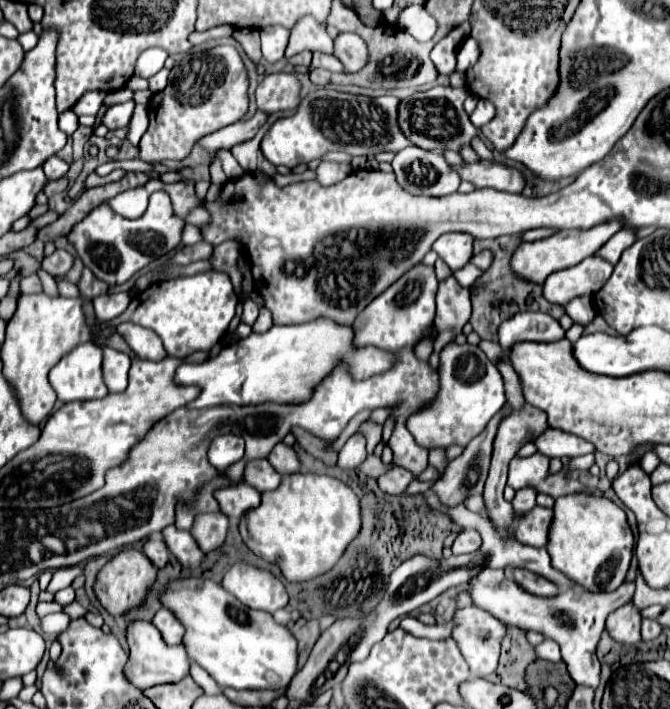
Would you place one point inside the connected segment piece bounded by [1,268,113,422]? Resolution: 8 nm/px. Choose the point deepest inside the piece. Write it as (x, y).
(44, 328)

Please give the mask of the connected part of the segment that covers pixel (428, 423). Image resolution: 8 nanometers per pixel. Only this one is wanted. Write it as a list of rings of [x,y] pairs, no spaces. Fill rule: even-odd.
[[[455,342],[447,344],[441,350],[439,374],[441,374],[441,394],[437,394],[437,402],[433,402],[433,406],[425,406],[421,414],[413,414],[413,418],[409,418],[409,432],[425,448],[451,446],[451,444],[467,446],[477,434],[485,430],[489,420],[507,402],[503,378],[495,368],[495,364],[479,350],[479,346],[473,344],[459,346]]]

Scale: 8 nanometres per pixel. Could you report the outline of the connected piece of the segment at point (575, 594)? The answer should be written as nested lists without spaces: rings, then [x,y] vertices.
[[[483,570],[471,582],[471,598],[475,606],[485,608],[505,624],[513,624],[523,630],[537,630],[543,636],[555,640],[561,646],[563,662],[567,664],[567,670],[575,684],[589,686],[593,690],[599,686],[601,666],[595,656],[595,648],[605,628],[605,620],[613,610],[625,606],[633,598],[633,590],[635,580],[621,584],[613,594],[589,594],[587,590],[579,590],[575,586],[567,592],[561,592],[557,598],[533,598],[525,594],[525,590],[521,590],[515,582],[507,580],[505,572],[501,570]]]

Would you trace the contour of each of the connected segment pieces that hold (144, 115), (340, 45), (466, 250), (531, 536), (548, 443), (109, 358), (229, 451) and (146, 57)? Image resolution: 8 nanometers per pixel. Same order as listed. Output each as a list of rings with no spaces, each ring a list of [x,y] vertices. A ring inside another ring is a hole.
[[[137,104],[137,106],[135,106],[135,112],[133,112],[131,122],[129,122],[129,128],[131,128],[131,130],[129,130],[127,138],[137,146],[148,126],[148,106]]]
[[[339,34],[335,38],[335,56],[347,72],[357,72],[369,62],[369,48],[357,34]]]
[[[449,232],[433,244],[433,250],[455,272],[469,262],[473,254],[473,238],[469,238],[469,234]]]
[[[535,506],[531,512],[527,512],[515,530],[515,538],[519,542],[525,542],[527,546],[547,546],[549,528],[553,522],[553,510]]]
[[[547,428],[545,434],[541,434],[541,438],[533,440],[533,444],[537,446],[539,454],[545,454],[549,458],[573,458],[573,456],[583,456],[595,450],[593,444],[583,442],[581,438],[567,434],[563,430],[555,430],[555,428]]]
[[[115,348],[103,350],[103,374],[109,392],[123,392],[127,388],[127,372],[131,358]]]
[[[223,434],[213,438],[209,446],[209,462],[211,466],[225,470],[227,466],[239,462],[243,458],[243,452],[245,452],[245,442],[241,436]]]
[[[147,48],[139,60],[137,60],[137,66],[135,66],[135,76],[141,76],[141,78],[151,78],[153,74],[157,74],[163,66],[165,66],[165,60],[169,58],[169,54],[163,50],[163,48]]]

